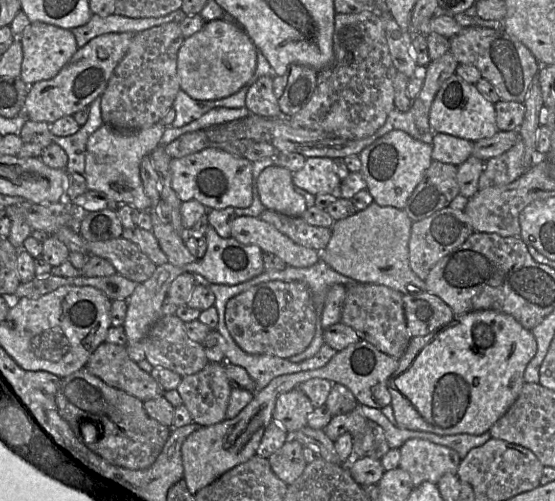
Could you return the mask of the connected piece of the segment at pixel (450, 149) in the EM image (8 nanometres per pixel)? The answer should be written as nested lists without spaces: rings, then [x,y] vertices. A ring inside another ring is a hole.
[[[434,133],[432,159],[457,167],[470,156],[475,142],[446,133]]]

